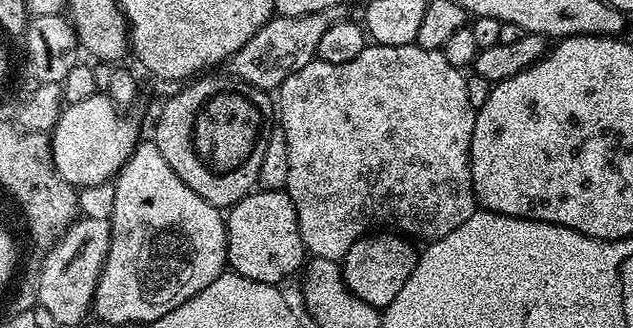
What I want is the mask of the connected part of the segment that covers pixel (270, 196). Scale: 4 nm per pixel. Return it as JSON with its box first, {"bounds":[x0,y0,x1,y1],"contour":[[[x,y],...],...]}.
{"bounds":[226,190,307,285],"contour":[[[255,190],[229,209],[226,216],[226,262],[244,278],[281,285],[281,280],[288,279],[294,271],[297,273],[303,267],[307,256],[306,247],[300,238],[294,203],[285,190]]]}

